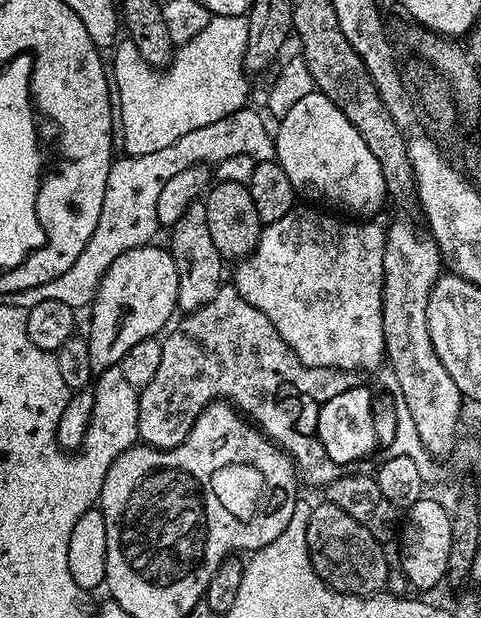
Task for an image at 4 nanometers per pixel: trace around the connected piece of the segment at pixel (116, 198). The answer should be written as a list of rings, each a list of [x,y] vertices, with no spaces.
[[[194,128],[194,132],[186,132],[186,136],[174,140],[174,144],[146,156],[117,157],[108,173],[106,192],[102,196],[102,212],[98,212],[94,236],[90,236],[78,260],[74,260],[62,276],[49,281],[52,290],[48,290],[48,294],[52,294],[52,300],[69,304],[91,303],[102,276],[106,276],[106,268],[110,268],[118,256],[153,241],[152,233],[158,229],[158,222],[152,216],[144,218],[144,213],[155,211],[163,185],[176,173],[201,164],[208,164],[208,130],[205,128]]]

